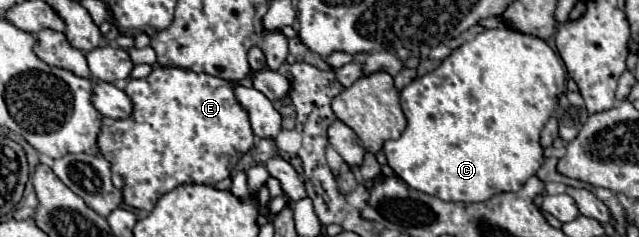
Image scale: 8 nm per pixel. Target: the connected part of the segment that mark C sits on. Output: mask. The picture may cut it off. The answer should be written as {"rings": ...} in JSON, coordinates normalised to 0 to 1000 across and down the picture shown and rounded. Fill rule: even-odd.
{"rings":[[[776,118],[776,127],[757,127],[751,135],[742,169],[723,186],[720,203],[707,211],[707,228],[676,304],[670,304],[660,329],[651,329],[648,346],[642,346],[629,397],[626,397],[626,430],[629,430],[629,473],[638,506],[635,549],[629,557],[629,574],[623,591],[607,591],[601,608],[601,650],[607,675],[607,700],[648,802],[676,819],[689,844],[698,852],[757,852],[764,835],[770,835],[773,819],[789,819],[789,810],[811,810],[817,793],[817,776],[839,734],[839,717],[848,700],[851,684],[851,633],[845,616],[845,549],[851,540],[854,506],[864,489],[864,473],[870,464],[873,439],[873,405],[886,380],[886,304],[883,278],[876,262],[876,245],[867,228],[867,211],[845,160],[839,152],[826,152],[817,135],[808,135],[801,118]]]}

